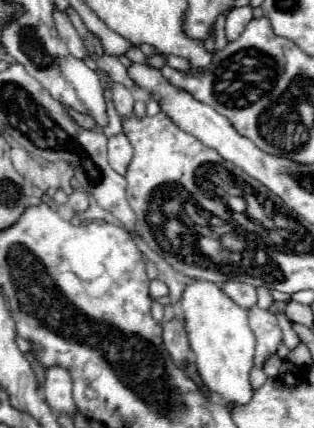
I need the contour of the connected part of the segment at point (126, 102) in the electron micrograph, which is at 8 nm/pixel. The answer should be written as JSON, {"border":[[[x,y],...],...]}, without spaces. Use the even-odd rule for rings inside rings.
{"border":[[[113,84],[113,104],[121,118],[127,118],[133,112],[133,94],[123,84]]]}

